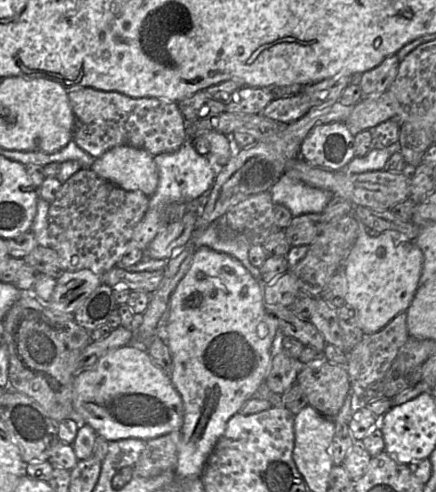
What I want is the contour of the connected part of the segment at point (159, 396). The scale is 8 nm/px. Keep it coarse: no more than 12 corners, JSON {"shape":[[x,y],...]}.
{"shape":[[145,349],[76,376],[73,407],[108,442],[180,431],[182,398]]}

